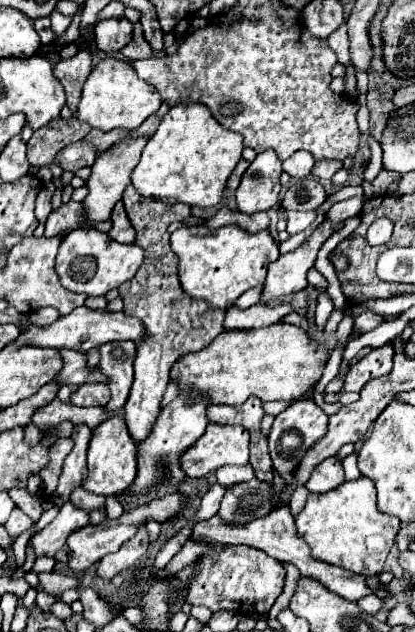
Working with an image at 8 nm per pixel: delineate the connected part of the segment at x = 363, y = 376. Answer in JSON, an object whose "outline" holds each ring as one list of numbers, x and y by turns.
{"outline":[[384,345,380,349,370,349,370,353,366,353,360,361,350,365,342,393,360,391,370,379,388,375,390,367,392,367,392,357,394,357,392,345]]}

